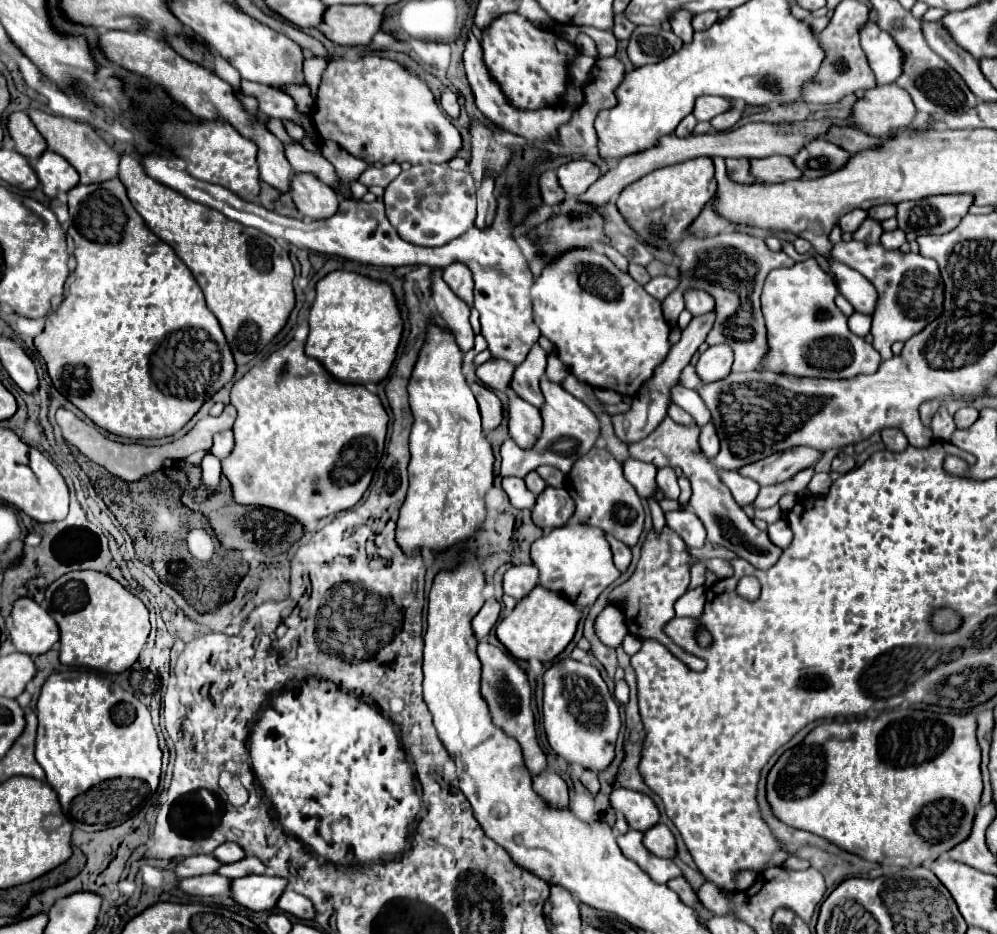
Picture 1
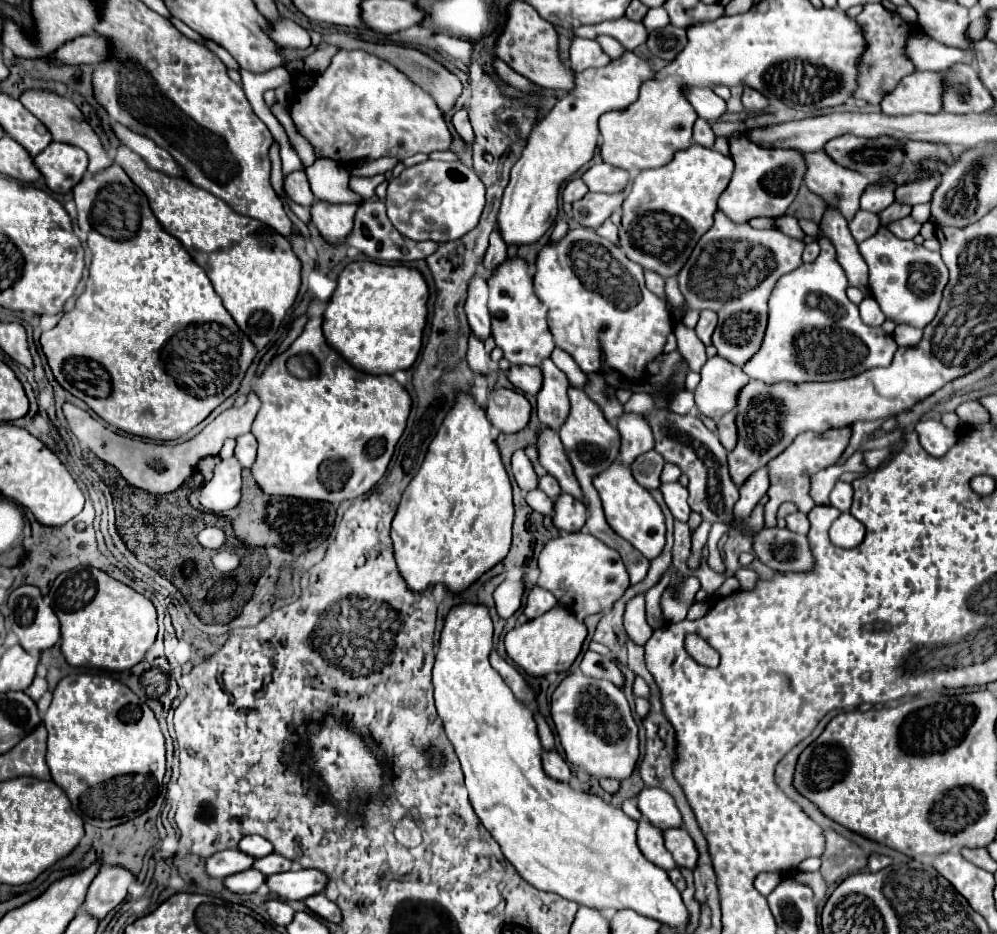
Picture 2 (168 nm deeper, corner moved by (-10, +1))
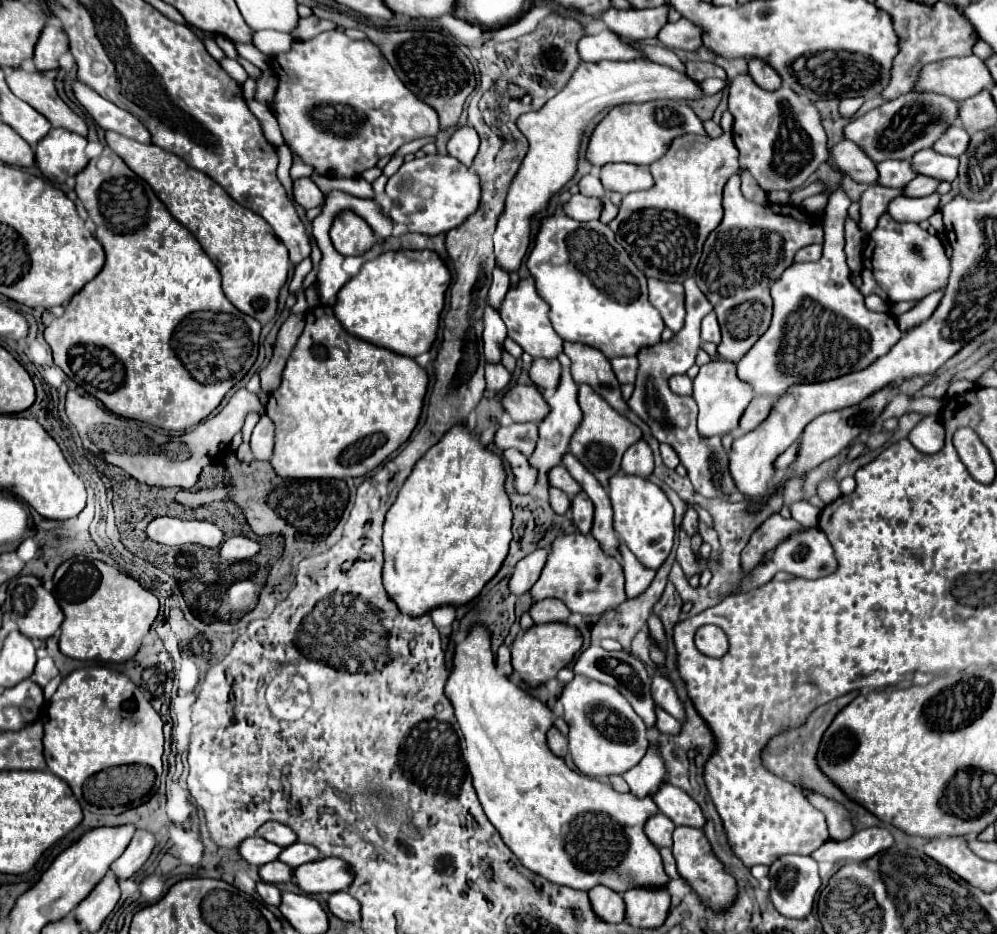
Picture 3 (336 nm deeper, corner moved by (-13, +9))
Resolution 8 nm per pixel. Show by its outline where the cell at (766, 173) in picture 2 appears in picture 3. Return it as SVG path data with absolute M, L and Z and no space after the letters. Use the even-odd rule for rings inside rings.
M749 73L729 83L729 111L733 115L733 141L739 149L741 169L749 169L763 191L793 191L829 159L827 135L817 107L785 83L775 91L761 89Z

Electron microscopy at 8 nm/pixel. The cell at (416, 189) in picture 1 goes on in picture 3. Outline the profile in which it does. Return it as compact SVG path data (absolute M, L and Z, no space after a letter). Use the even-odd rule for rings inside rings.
M425 155L403 163L399 171L389 177L385 193L391 197L389 215L395 223L403 223L413 233L437 235L461 225L477 211L481 187L477 173L451 155Z

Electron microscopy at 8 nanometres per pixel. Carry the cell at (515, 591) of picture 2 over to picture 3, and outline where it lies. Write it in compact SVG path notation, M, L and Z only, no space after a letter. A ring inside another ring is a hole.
M535 549L533 553L529 553L527 557L523 557L517 563L517 567L515 567L515 571L513 571L511 579L509 579L509 585L511 585L513 593L523 595L533 587L533 583L541 575L541 569L543 569L543 565L547 561L547 555L549 555L549 549Z

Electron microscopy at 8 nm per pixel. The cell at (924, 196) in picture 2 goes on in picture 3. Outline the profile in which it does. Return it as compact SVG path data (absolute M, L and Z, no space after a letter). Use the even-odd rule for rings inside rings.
M933 149L919 151L911 159L911 163L919 171L919 175L937 175L937 179L943 179L943 181L953 181L957 177L957 167L959 167L957 157L941 155Z

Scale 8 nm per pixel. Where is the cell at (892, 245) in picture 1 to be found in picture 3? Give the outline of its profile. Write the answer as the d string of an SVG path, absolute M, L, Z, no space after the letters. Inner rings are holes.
M933 193L929 197L895 197L889 207L887 207L887 213L899 221L899 223L919 223L923 219L929 219L935 209L939 207L939 201L941 201L941 195L939 193Z

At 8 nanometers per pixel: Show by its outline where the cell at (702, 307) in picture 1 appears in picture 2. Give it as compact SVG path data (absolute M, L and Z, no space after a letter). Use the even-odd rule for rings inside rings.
M704 309L700 311L700 319L698 319L698 325L696 325L696 335L700 337L700 341L704 345L710 345L710 337L716 329L716 323L718 323L718 315L716 311L710 311L710 309Z

